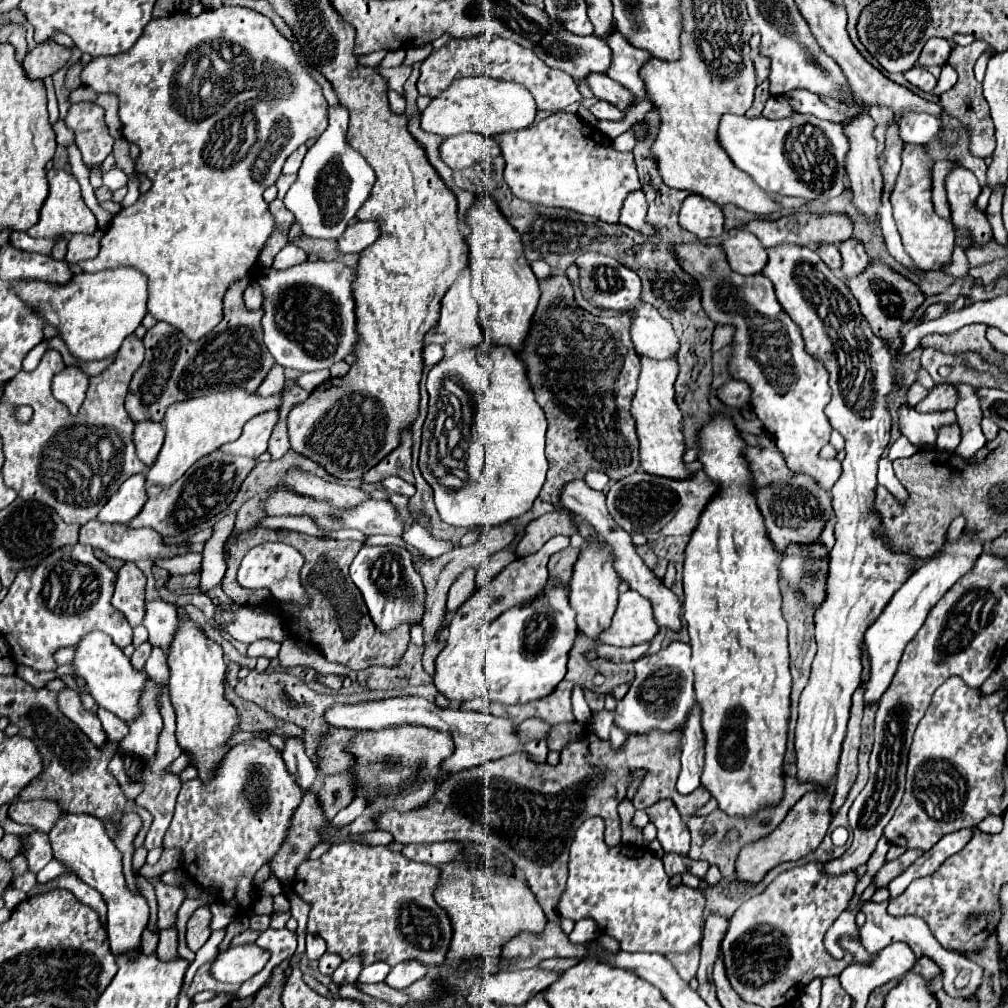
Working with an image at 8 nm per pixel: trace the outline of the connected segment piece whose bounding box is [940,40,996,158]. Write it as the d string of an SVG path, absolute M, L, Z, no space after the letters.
M974 40L972 46L954 46L948 64L958 72L958 82L954 84L954 88L950 88L948 92L940 94L940 106L944 108L944 112L956 120L960 120L962 126L968 128L968 136L970 136L970 154L978 156L978 158L988 158L992 154L992 148L996 148L996 138L994 138L994 124L990 118L990 108L986 104L986 100L982 98L982 84L974 78L974 64L978 60L978 56L986 50L988 46L984 46L984 42Z

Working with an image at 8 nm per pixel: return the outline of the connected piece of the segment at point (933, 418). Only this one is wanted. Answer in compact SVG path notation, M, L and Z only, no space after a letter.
M902 404L898 408L898 430L916 448L934 446L936 444L936 432L940 428L944 428L944 424L954 424L954 422L956 422L954 410L924 414L924 412L916 412L916 408L910 404Z

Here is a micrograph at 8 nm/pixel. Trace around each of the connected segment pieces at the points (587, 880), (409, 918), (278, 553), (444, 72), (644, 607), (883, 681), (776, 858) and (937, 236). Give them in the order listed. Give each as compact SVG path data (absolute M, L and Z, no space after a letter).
M588 818L578 830L570 846L570 876L568 888L560 898L562 918L594 918L600 932L616 938L624 952L656 952L656 954L688 954L702 940L702 914L706 906L706 896L700 888L690 888L686 884L670 886L670 878L662 866L662 860L650 850L638 846L608 846L604 842L604 820Z
M360 842L334 844L318 860L306 860L296 870L294 890L312 904L308 916L308 932L322 936L328 944L328 952L340 954L348 960L354 954L364 956L364 964L384 960L396 966L402 960L416 958L428 966L444 962L452 928L446 912L434 902L432 890L438 882L440 868L406 860L402 854L388 850L386 846L368 846Z
M266 542L262 546L252 548L240 564L238 582L248 588L268 588L272 592L272 600L268 606L252 606L252 610L278 614L284 604L294 604L298 608L306 608L310 602L308 602L308 592L300 580L302 564L304 564L304 558L300 556L300 552L282 542Z
M480 34L474 38L452 40L446 46L442 46L438 52L432 52L420 68L420 78L418 78L416 86L418 86L420 94L434 98L442 90L446 90L452 80L464 78L464 76L480 76L480 74L522 84L526 90L532 92L538 110L556 112L556 110L568 108L574 102L580 102L581 105L590 108L598 102L595 97L584 100L580 96L572 76L568 76L566 72L560 72L556 68L548 68L532 50L528 50L512 40L504 40L504 38L492 36L492 34Z
M634 590L620 594L618 608L612 618L612 624L598 636L596 644L610 646L634 646L650 642L658 632L658 626L652 616L652 606L644 596Z
M958 538L958 542L944 544L944 548L938 552L938 556L934 556L926 564L922 564L904 582L904 588L900 588L900 592L896 592L892 596L892 600L888 602L888 608L884 608L884 612L878 616L878 620L866 630L864 644L866 644L866 652L870 658L870 676L868 676L868 680L864 680L860 684L860 688L864 690L864 704L874 704L880 700L880 696L886 692L886 688L890 686L890 682L896 674L896 668L898 668L898 662L902 658L906 644L922 628L930 608L948 592L948 588L960 576L964 576L964 572L968 572L974 566L974 560L980 556L982 548L984 548L984 542L972 540L972 538L970 540Z
M830 790L828 792L808 792L808 794L804 794L772 834L768 834L764 838L760 838L758 842L752 842L752 844L742 848L742 852L736 860L738 878L756 884L774 866L788 862L788 860L800 860L802 856L808 856L810 852L814 852L820 846L820 840L826 836L828 824L832 820L830 804L832 804Z
M906 144L902 154L902 170L898 174L894 192L892 192L892 206L894 206L894 220L898 232L902 236L902 244L906 254L914 260L914 264L922 270L938 270L950 262L950 254L954 248L954 228L950 222L936 216L932 200L930 200L930 164L922 154L922 146Z

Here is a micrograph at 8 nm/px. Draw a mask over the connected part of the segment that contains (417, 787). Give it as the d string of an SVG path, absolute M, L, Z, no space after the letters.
M396 726L360 732L348 748L354 756L354 768L358 768L358 782L362 786L358 794L368 794L376 814L392 806L400 812L418 808L434 794L438 764L448 758L454 748L450 734L424 726Z

